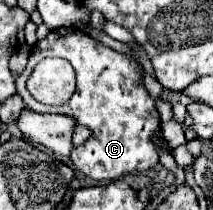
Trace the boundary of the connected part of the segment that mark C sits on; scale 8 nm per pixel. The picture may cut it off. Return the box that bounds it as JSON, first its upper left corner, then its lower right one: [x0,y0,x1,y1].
[16,26,160,182]

